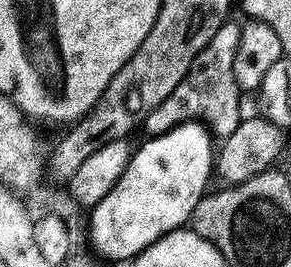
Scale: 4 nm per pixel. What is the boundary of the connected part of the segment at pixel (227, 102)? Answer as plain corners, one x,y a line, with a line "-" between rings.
227,20
221,28
217,28
217,36
213,36
213,40
209,40
207,47
195,57
195,65
185,80
181,80
181,84
177,84
170,96
157,104
157,108
145,115
148,135
167,134
174,126
198,122
206,126
216,139
222,140
239,127
241,91
237,80
233,80
233,60
237,56
242,31
242,25
233,20

